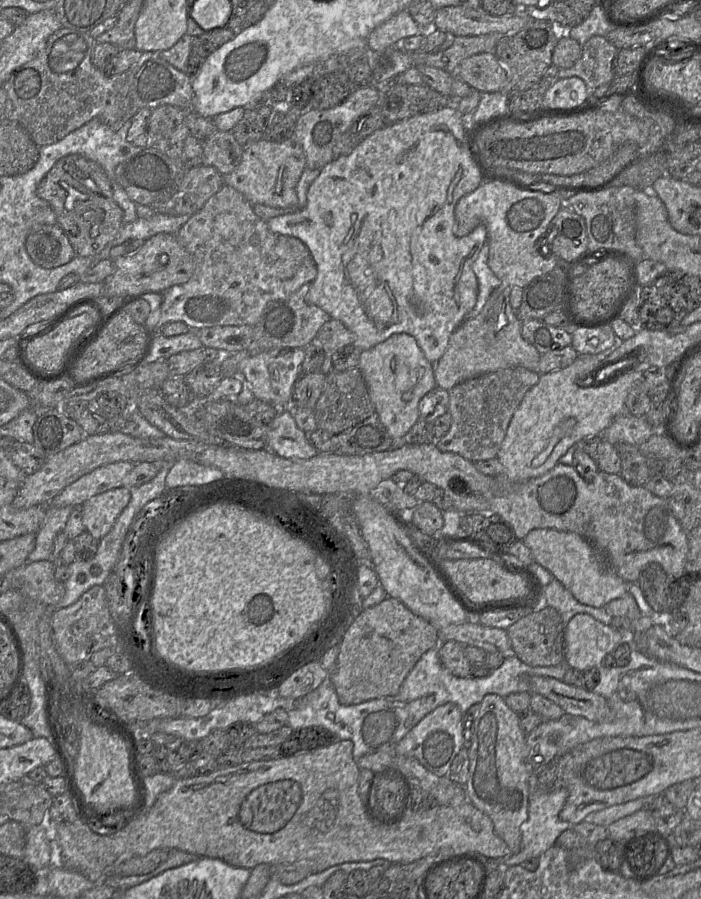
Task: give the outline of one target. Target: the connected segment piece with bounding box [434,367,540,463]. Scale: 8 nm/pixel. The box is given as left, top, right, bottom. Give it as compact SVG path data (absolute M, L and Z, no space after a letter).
M510 367L478 375L449 390L448 412L452 416L449 431L434 443L442 452L453 452L472 463L495 458L505 438L509 423L526 392L538 383L540 374L524 367Z

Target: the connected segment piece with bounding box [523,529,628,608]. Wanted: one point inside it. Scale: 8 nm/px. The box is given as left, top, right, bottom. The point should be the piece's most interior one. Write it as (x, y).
(582, 569)

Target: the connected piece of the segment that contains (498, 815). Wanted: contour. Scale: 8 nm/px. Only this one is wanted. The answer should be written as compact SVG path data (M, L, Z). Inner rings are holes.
M488 694L479 705L468 749L469 773L464 788L469 802L491 819L497 836L506 843L511 853L516 854L521 849L521 825L528 818L529 780L533 773L527 762L526 734L520 727L519 715L507 706L501 696Z

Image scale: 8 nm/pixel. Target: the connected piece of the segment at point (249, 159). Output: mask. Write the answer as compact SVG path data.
M262 138L244 148L239 165L230 174L223 176L224 185L240 192L252 205L270 207L297 207L297 184L306 167L306 156L301 145L290 138L282 142Z

